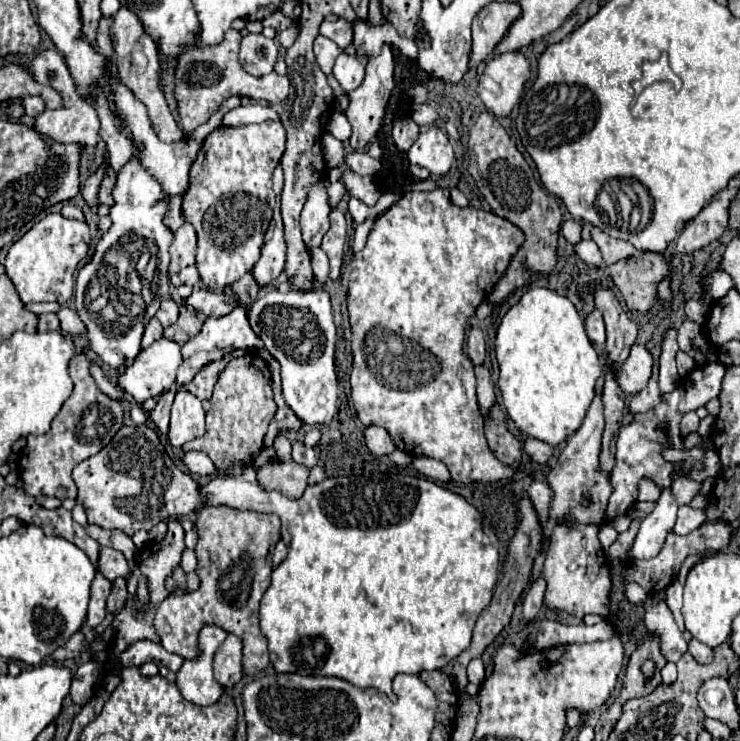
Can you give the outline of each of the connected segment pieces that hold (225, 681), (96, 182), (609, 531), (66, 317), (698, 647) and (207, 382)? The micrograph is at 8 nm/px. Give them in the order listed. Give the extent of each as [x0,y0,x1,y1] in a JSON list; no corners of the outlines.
[[214,634,242,688],[82,166,104,208],[598,522,618,550],[58,306,86,336],[688,638,714,664],[185,349,247,400]]

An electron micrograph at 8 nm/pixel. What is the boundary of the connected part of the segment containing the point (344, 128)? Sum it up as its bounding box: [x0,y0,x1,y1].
[326,112,352,142]

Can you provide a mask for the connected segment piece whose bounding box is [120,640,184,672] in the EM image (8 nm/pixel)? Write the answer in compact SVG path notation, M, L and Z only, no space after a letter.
M140 640L136 644L132 644L122 656L120 656L122 666L142 666L144 662L154 662L156 666L166 666L172 672L178 672L178 668L182 666L182 658L176 654L166 652L160 644L150 642L150 640Z

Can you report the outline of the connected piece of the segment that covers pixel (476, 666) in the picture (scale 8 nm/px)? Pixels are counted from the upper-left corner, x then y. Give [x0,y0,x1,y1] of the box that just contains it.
[468,658,484,686]

